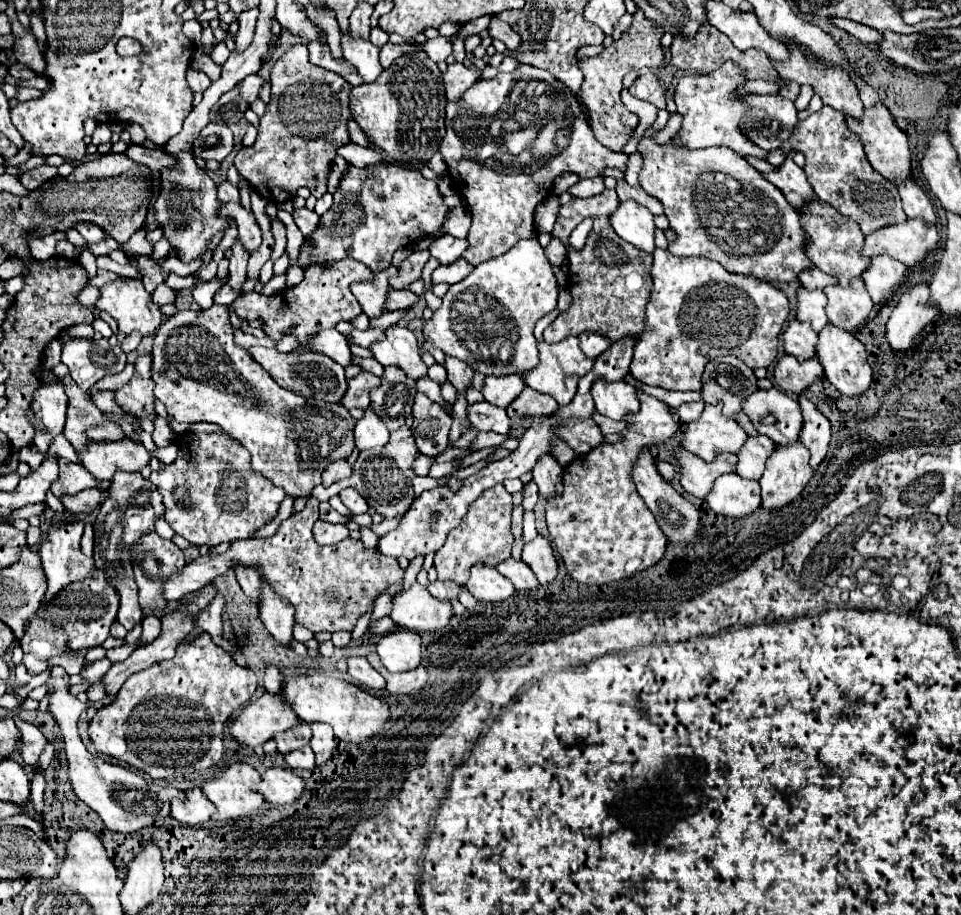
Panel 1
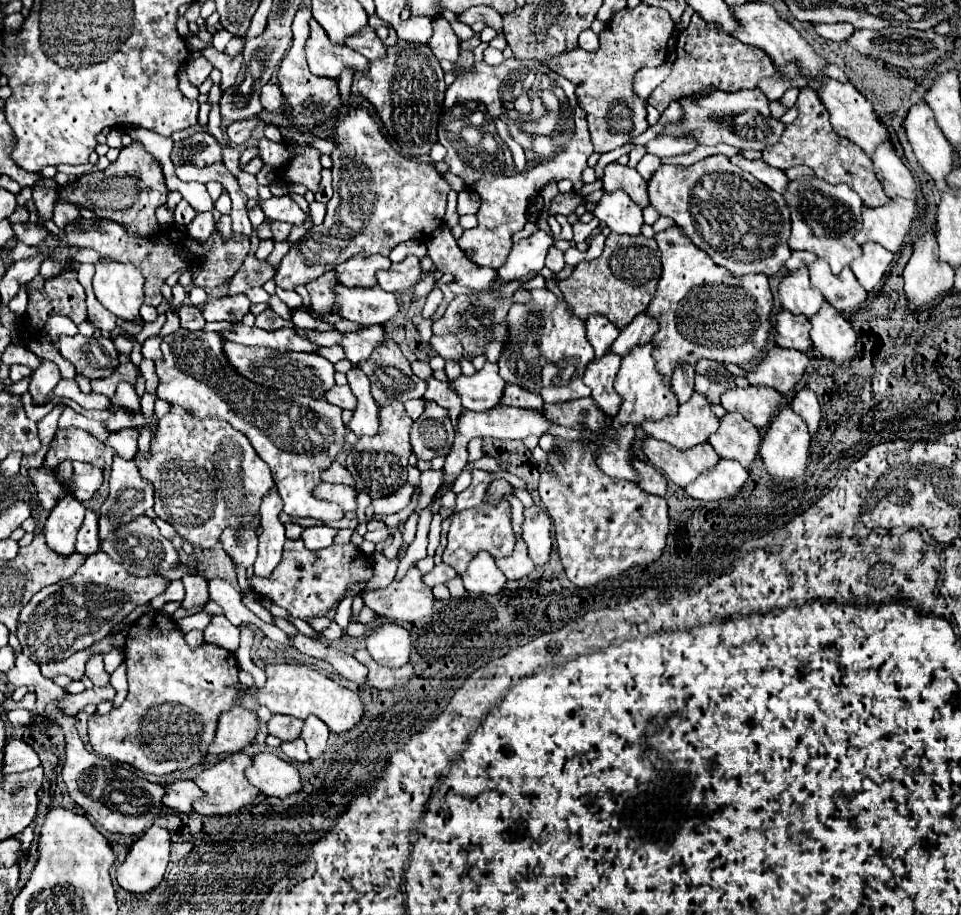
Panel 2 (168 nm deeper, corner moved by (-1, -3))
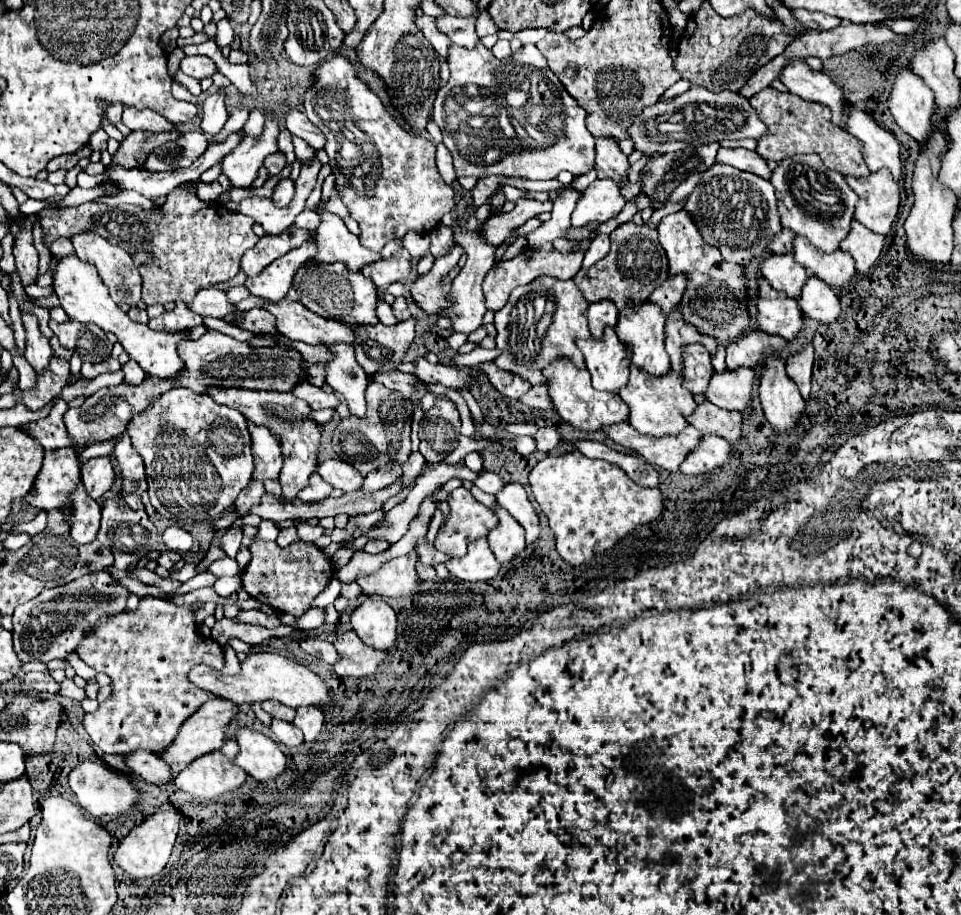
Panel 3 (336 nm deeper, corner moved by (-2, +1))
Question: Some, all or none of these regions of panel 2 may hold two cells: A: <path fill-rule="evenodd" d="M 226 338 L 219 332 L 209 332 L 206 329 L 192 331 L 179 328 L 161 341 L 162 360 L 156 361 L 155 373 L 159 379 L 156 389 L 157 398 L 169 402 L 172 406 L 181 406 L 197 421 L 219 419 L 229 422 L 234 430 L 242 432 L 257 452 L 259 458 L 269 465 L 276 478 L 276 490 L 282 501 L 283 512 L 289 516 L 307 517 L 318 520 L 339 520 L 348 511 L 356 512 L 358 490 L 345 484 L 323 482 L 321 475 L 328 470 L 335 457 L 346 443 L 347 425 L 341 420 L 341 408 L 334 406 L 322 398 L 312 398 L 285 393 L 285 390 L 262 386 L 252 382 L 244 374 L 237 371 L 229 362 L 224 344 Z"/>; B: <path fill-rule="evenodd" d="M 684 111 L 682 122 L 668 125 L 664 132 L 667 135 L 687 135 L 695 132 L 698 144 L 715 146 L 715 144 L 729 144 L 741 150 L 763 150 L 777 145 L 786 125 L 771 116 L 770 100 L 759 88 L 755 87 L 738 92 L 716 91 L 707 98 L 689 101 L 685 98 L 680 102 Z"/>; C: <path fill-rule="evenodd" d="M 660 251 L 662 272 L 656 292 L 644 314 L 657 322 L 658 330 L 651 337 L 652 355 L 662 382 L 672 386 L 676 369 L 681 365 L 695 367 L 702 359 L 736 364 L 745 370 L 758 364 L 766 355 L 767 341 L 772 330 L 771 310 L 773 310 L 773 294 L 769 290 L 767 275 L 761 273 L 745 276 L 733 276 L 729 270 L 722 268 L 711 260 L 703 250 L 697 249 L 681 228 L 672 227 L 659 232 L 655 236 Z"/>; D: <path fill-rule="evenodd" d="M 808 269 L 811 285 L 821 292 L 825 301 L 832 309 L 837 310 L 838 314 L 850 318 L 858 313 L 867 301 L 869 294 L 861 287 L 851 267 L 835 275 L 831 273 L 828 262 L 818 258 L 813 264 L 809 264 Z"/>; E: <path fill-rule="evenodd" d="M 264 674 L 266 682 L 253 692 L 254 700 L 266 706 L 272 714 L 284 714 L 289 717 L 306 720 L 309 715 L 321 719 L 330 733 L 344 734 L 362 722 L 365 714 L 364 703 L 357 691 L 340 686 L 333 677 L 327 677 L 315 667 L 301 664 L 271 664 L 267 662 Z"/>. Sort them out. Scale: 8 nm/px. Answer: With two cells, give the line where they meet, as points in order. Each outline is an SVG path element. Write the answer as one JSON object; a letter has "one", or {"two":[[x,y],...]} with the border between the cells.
{"A":{"two":[[322,481],[315,488],[315,494],[321,499],[335,502],[344,512]]},"B":"one","C":"one","D":"one","E":"one"}

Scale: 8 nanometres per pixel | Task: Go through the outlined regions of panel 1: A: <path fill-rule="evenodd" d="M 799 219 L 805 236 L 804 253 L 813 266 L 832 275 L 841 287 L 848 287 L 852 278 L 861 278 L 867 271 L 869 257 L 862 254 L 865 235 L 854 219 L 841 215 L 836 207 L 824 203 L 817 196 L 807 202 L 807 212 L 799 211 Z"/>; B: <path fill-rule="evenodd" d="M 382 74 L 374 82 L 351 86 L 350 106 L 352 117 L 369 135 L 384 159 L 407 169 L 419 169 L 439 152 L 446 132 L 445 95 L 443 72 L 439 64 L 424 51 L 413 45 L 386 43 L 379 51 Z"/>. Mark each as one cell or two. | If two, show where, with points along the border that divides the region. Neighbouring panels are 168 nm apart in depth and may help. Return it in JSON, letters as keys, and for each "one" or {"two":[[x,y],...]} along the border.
{"A":"one","B":{"two":[[420,49],[400,55],[390,66],[383,69]]}}

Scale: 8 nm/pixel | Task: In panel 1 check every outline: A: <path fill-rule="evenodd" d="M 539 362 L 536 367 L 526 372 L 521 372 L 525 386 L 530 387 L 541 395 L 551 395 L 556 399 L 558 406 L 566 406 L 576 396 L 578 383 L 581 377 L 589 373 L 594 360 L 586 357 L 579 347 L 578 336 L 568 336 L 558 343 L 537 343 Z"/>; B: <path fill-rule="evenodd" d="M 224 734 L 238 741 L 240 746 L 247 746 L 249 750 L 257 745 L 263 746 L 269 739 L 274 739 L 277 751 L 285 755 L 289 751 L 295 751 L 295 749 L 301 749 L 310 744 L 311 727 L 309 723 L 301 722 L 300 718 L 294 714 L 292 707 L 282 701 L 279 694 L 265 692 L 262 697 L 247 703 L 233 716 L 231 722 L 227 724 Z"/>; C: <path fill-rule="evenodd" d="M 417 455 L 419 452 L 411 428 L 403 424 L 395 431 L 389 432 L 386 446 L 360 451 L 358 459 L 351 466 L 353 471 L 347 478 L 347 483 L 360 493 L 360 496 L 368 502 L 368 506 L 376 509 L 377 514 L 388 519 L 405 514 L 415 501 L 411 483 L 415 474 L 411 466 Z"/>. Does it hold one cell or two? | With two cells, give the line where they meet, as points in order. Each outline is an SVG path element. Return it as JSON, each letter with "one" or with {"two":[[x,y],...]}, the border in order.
{"A":"one","B":{"two":[[300,722],[285,730],[281,730],[273,738]]},"C":"one"}

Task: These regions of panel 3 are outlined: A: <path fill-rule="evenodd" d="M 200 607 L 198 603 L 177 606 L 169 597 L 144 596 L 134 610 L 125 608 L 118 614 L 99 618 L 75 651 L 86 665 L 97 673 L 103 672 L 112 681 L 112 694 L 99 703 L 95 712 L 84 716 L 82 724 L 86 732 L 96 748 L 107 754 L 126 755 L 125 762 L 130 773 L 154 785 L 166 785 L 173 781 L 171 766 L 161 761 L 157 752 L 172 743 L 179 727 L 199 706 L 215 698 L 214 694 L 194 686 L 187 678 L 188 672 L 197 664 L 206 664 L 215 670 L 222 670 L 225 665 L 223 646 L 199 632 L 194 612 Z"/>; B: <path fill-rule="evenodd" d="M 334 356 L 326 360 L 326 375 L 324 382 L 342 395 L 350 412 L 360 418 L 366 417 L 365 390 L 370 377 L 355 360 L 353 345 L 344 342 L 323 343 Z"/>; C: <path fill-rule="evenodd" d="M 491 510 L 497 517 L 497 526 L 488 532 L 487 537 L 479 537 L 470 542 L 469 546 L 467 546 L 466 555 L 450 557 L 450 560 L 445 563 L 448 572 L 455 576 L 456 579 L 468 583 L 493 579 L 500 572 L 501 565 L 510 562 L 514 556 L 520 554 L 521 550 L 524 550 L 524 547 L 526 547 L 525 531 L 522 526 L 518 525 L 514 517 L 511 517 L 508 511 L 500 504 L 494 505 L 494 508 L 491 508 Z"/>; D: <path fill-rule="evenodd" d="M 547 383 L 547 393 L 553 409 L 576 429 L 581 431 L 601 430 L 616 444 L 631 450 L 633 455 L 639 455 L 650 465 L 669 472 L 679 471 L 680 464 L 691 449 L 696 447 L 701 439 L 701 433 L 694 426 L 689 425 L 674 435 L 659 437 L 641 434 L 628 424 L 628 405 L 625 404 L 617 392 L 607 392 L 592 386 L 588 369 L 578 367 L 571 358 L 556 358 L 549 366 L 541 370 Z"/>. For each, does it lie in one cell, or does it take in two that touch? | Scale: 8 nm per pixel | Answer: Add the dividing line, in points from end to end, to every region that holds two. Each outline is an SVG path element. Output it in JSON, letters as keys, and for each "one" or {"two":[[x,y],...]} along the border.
{"A":{"two":[[156,753],[149,749],[138,748],[131,750],[126,755]]},"B":"one","C":{"two":[[487,537],[486,541],[490,551],[501,564]]},"D":{"two":[[626,421],[604,425],[600,429]]}}

